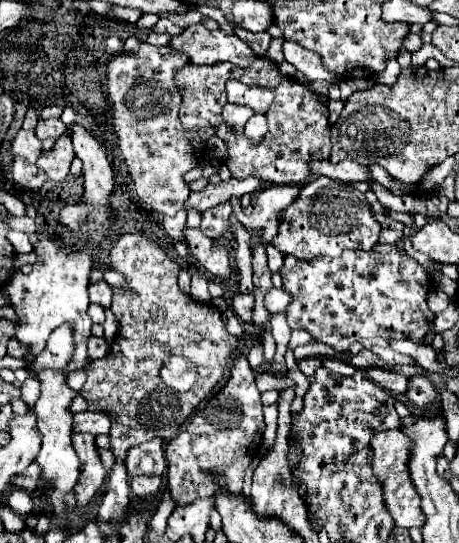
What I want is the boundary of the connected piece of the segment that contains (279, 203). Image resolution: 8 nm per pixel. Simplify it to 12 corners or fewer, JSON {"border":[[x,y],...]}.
{"border":[[266,186],[256,192],[248,232],[272,242],[278,218],[298,200],[300,186]]}

